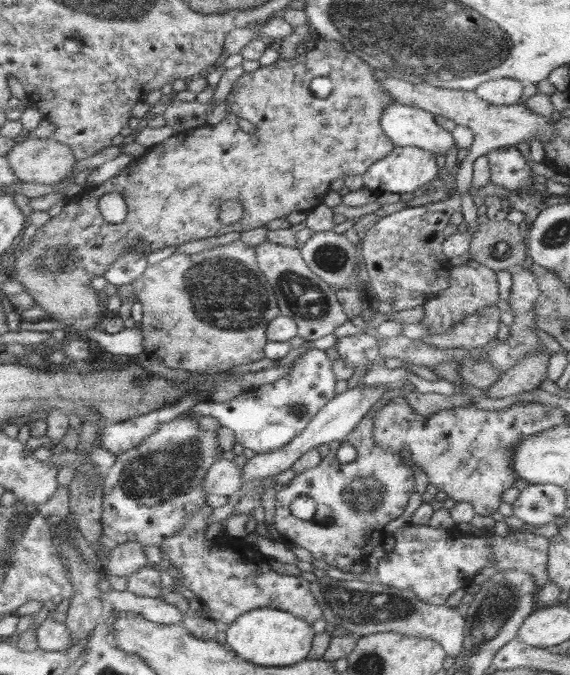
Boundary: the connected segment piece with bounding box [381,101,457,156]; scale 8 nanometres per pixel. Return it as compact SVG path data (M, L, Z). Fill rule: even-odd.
M393 101L381 124L395 146L414 146L443 155L456 146L452 132L437 124L436 115L424 108Z

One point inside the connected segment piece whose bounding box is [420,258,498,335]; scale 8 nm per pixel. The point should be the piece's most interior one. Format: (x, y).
(473, 286)

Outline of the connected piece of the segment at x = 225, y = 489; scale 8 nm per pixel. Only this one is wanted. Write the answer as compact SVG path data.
M222 458L213 463L205 475L205 492L228 497L235 494L243 482L245 478L242 468L237 468L231 460Z

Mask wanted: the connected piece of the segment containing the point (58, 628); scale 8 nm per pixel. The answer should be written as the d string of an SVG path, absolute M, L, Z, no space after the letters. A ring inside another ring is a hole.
M48 615L39 625L35 634L39 647L47 651L65 652L69 647L76 644L68 632L67 625L63 623L62 617Z

